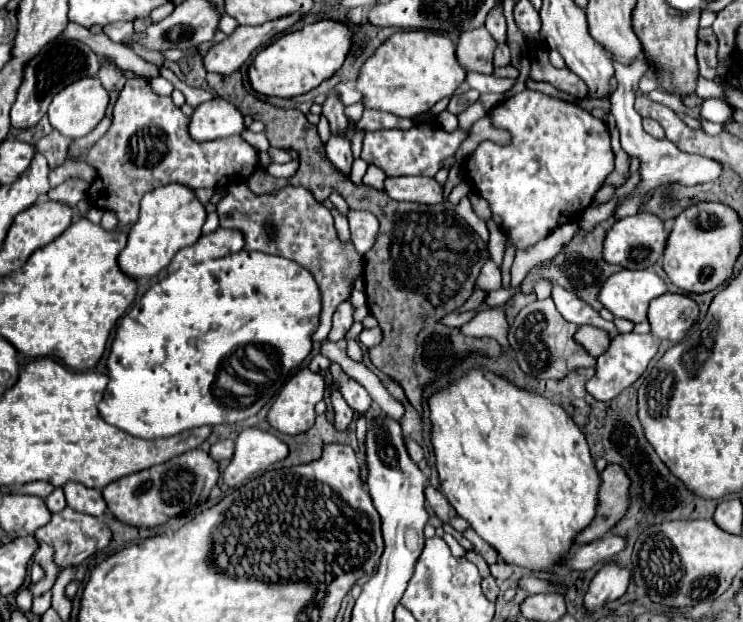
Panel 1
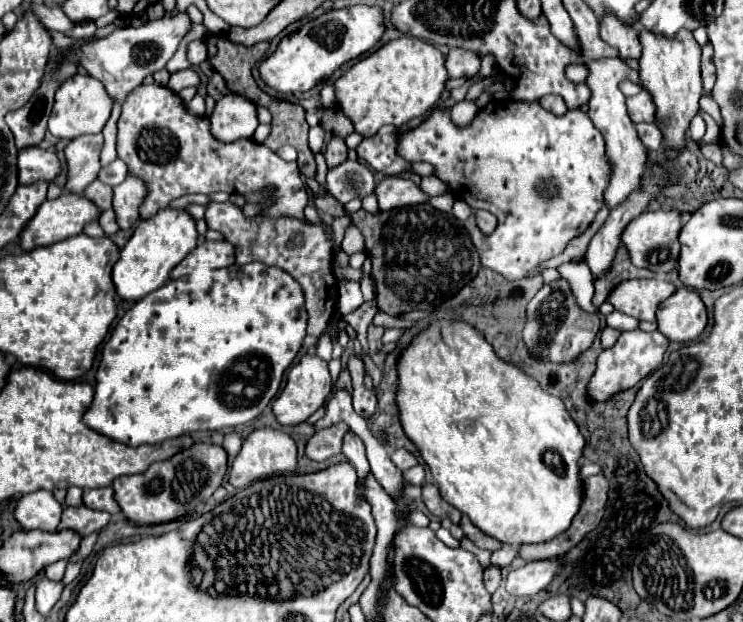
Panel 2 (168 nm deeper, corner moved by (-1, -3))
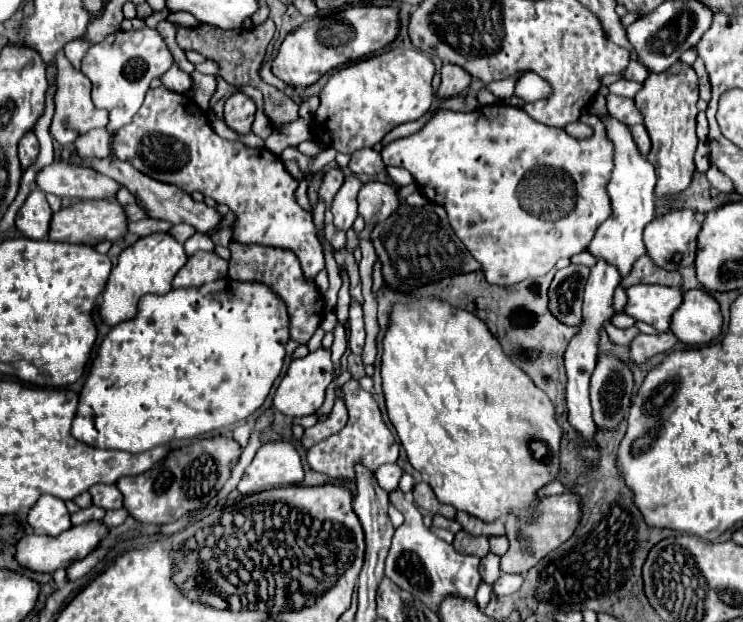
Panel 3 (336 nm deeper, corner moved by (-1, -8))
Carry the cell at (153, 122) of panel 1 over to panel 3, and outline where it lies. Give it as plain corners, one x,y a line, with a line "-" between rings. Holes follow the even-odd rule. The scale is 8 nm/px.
165,86
149,88
133,122
115,132
113,152
119,160
133,160
137,156
137,170
159,182
179,186
189,194
199,190
217,204
227,204
239,220
239,230
231,230
231,240
293,252
309,282
325,268
313,216
297,204
295,190
299,182
285,170
283,160
265,148
263,162
263,148
249,148
241,142
219,138
211,130
203,110
185,94
177,94

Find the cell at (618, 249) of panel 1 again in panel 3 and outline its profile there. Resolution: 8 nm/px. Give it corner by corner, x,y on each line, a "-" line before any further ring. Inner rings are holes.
671,210
663,218
655,218
645,226
645,246
647,254
665,270
687,268
695,262
697,234
701,224
695,220
691,210

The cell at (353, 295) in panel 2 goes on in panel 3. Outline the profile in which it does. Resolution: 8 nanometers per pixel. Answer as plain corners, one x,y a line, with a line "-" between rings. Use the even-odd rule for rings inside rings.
351,302
349,310
349,350
353,354
361,354
365,344
365,330
363,330
363,310
359,302

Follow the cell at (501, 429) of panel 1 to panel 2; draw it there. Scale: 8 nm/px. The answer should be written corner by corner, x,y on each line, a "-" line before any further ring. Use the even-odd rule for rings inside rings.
439,321
439,323
431,325
427,331
423,331
421,335
417,335
417,339
411,343
409,349
403,351
403,355
399,359
397,405
399,405
399,413
401,413
401,425
407,433
407,437
421,451
421,457
425,459
425,463
429,465
433,479
441,491
441,497
447,503
451,503
455,509
459,509
463,515
467,515
473,521
473,525
477,529
481,529
485,535
491,535
493,539
501,541
503,545
521,547
521,545
533,545
533,543
547,543
571,527
573,517
577,515
577,511
581,509
583,499
585,499
585,485
583,485
583,479
579,477
579,459
583,455
585,439
583,439
577,423
565,409
563,401
555,395
545,393
533,377
529,377
515,365
501,361
495,355
493,347
483,339
483,335
477,329
473,329
467,323

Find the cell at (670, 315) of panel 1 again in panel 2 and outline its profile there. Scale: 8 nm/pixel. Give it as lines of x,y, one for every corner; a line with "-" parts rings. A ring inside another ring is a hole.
681,287
657,309
659,331
669,341
693,341
707,327
707,309
697,291

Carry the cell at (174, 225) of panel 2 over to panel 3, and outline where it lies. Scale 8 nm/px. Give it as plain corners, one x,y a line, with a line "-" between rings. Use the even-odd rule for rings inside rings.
151,234
139,238
135,244
125,248
119,256
117,266
111,270
107,286
101,294
99,316
107,326
117,326
135,318
139,298
145,294
167,294
171,290
171,280
179,272
179,268
187,262
187,254
183,244
175,242
169,234

